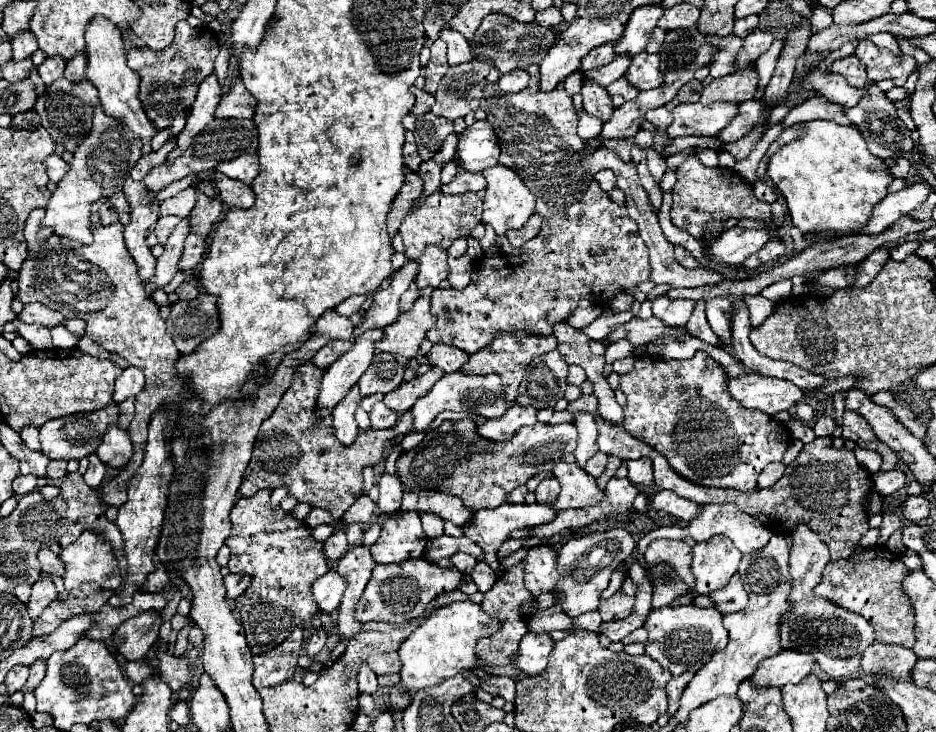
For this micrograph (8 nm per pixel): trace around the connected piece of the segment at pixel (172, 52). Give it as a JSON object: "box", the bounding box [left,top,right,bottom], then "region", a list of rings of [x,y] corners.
{"box":[128,20,218,130],"region":[[[186,20],[176,24],[174,42],[164,50],[132,48],[128,52],[128,66],[140,74],[140,102],[146,116],[158,126],[158,130],[170,126],[168,118],[174,118],[182,108],[192,106],[198,86],[214,70],[218,56],[218,36],[206,28],[190,28]]]}

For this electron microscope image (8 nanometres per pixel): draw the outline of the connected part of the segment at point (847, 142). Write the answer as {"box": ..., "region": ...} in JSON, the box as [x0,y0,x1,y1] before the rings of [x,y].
{"box":[768,120,894,238],"region":[[[812,120],[806,122],[806,134],[794,142],[782,146],[768,162],[768,176],[784,194],[790,210],[792,224],[800,228],[806,236],[812,238],[840,238],[848,234],[860,232],[870,216],[872,208],[886,198],[888,186],[894,180],[890,168],[884,160],[872,156],[866,148],[862,134],[854,126],[840,126],[828,120]]]}

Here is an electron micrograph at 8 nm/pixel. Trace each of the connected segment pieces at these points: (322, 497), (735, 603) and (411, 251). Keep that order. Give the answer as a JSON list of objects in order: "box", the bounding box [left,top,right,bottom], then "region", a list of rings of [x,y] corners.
[{"box":[238,362,396,520],"region":[[[304,362],[296,368],[290,388],[284,392],[280,404],[270,414],[270,418],[266,418],[260,426],[260,432],[256,436],[254,450],[252,450],[252,460],[250,460],[246,472],[244,472],[238,494],[244,496],[244,498],[250,498],[254,492],[258,492],[262,488],[292,488],[290,492],[292,492],[294,498],[298,498],[298,502],[310,504],[312,508],[322,508],[322,510],[330,512],[330,516],[334,520],[340,520],[342,514],[362,494],[362,468],[368,466],[368,464],[374,464],[378,460],[376,456],[384,456],[384,444],[394,440],[396,436],[394,436],[392,430],[374,430],[374,428],[362,430],[360,428],[354,444],[344,446],[334,434],[332,414],[330,412],[326,412],[326,414],[318,412],[316,402],[318,402],[322,374],[324,374],[324,370],[314,366],[314,362]]]},{"box":[708,574,748,616],"region":[[[734,574],[734,578],[730,578],[730,582],[724,588],[718,588],[718,590],[710,592],[708,596],[710,596],[714,608],[722,616],[744,610],[746,602],[748,602],[748,594],[746,594],[746,590],[744,590],[744,586],[736,574]]]},{"box":[400,190,482,260],"region":[[[436,190],[422,204],[414,206],[400,224],[406,258],[418,260],[426,246],[448,248],[456,238],[468,236],[472,232],[472,228],[480,222],[480,214],[482,214],[482,200],[474,192],[452,196],[452,194],[444,194],[442,190]]]}]

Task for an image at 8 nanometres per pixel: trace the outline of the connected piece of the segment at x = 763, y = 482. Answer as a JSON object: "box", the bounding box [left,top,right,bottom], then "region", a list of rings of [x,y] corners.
{"box":[758,462,784,488],"region":[[[780,462],[780,464],[770,464],[770,466],[766,466],[764,470],[762,470],[762,474],[758,476],[758,486],[760,488],[770,488],[770,486],[774,486],[776,484],[776,480],[782,476],[782,472],[784,472],[784,464]]]}

